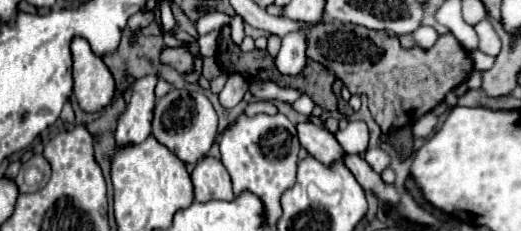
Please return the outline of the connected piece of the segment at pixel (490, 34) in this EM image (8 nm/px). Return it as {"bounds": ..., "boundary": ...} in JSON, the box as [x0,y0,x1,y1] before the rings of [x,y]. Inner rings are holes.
{"bounds":[475,19,501,57],"boundary":[[[485,19],[481,23],[475,25],[475,31],[479,35],[479,49],[485,53],[485,55],[491,55],[491,57],[497,57],[499,51],[501,51],[501,41],[493,29],[493,25]]]}

